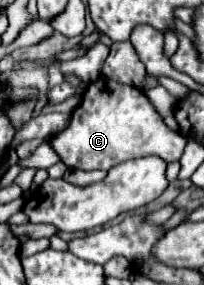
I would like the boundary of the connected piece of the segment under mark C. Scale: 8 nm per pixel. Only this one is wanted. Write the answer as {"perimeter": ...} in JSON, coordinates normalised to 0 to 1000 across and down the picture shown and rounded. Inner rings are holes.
{"perimeter":[[[490,263],[471,291],[441,291],[392,375],[353,396],[343,439],[245,488],[255,523],[284,537],[294,565],[343,593],[549,593],[647,551],[794,551],[814,572],[873,565],[902,537],[912,488],[863,460],[824,453],[745,375],[725,340],[637,298],[588,298]],[[559,291],[559,319],[529,319],[529,298]]]}

